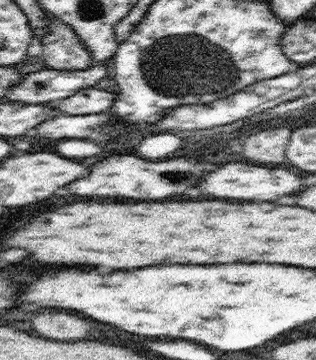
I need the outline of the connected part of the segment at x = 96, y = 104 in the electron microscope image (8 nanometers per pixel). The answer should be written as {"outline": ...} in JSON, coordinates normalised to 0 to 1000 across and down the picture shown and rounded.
{"outline":[[[282,242],[174,286],[174,297],[187,317],[313,317],[345,306],[364,264],[364,256]]]}

